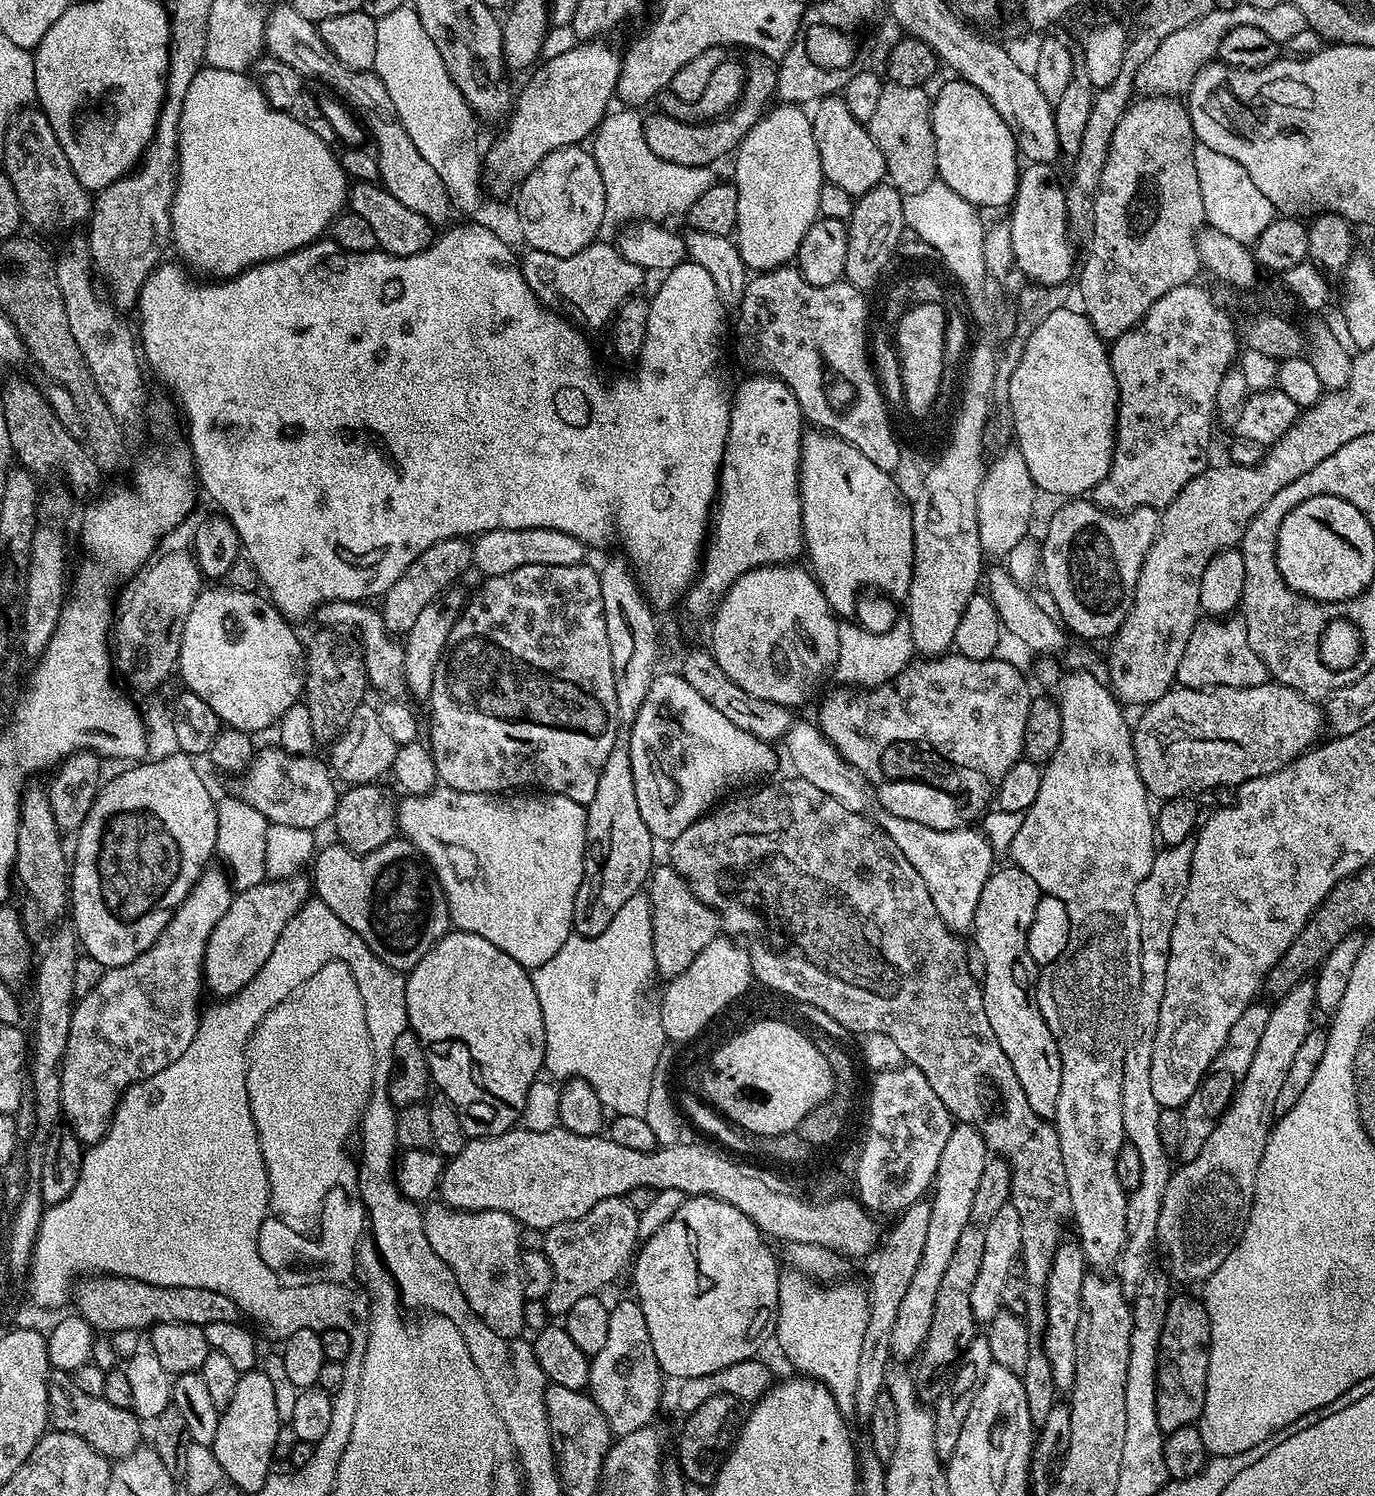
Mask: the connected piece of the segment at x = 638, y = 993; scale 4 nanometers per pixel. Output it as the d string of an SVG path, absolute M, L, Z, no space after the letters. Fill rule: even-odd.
M643 891L634 894L634 898L630 898L630 902L626 902L622 906L622 910L618 910L618 914L614 914L610 926L606 926L606 930L602 930L602 934L597 936L569 936L567 942L562 946L562 950L558 950L558 954L554 954L554 958L550 958L550 962L546 962L542 966L538 966L532 973L532 985L534 986L534 994L538 994L538 1006L542 1006L542 1022L546 1026L546 1054L544 1055L544 1068L552 1076L557 1076L560 1082L571 1080L585 1080L590 1082L590 1086L594 1086L594 1094L598 1094L601 1100L604 1096L604 1080L600 1080L600 1076L612 1076L612 1072L604 1072L604 1064L608 1064L608 1060L612 1060L612 1056L616 1056L616 1052L644 1052L644 1056L640 1056L640 1064L648 1064L648 1076L654 1078L656 1067L658 1066L658 1058L665 1055L666 1044L660 1041L660 1033L663 1032L662 1026L658 1023L644 1005L644 995L648 992L652 980L657 979L656 975L656 959L654 958L654 934L652 933L652 904L649 902L647 895Z

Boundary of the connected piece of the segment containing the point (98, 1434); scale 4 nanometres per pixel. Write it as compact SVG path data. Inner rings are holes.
M56 1370L51 1373L48 1382L48 1419L55 1431L78 1434L78 1438L90 1442L94 1450L98 1450L112 1462L130 1455L142 1444L142 1421L131 1408L114 1406L111 1402L106 1402L103 1396L86 1394L83 1390L78 1390L67 1371Z

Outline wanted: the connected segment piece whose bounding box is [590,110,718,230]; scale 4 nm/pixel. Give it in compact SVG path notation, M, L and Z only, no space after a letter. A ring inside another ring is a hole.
M636 110L624 111L628 112L609 111L608 115L604 117L603 122L593 133L590 144L591 154L595 158L604 182L605 214L602 228L606 230L608 230L611 224L624 226L629 222L635 221L664 222L667 221L667 216L672 216L675 212L684 214L718 180L718 176L712 173L713 169L711 167L680 166L658 158L650 150L650 147L647 146L646 140L643 137L641 113L636 113L639 112Z

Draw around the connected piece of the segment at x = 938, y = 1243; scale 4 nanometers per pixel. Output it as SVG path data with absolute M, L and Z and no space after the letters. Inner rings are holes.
M957 1123L950 1138L946 1138L942 1158L938 1158L936 1179L930 1189L932 1210L922 1258L910 1281L909 1290L899 1303L898 1318L894 1320L894 1332L890 1334L890 1346L895 1357L915 1357L924 1346L930 1322L934 1318L934 1302L938 1298L942 1274L946 1274L946 1266L950 1266L950 1258L954 1255L954 1246L958 1246L958 1237L962 1235L962 1226L966 1226L970 1218L982 1166L986 1166L988 1159L990 1151L979 1130L970 1124Z

